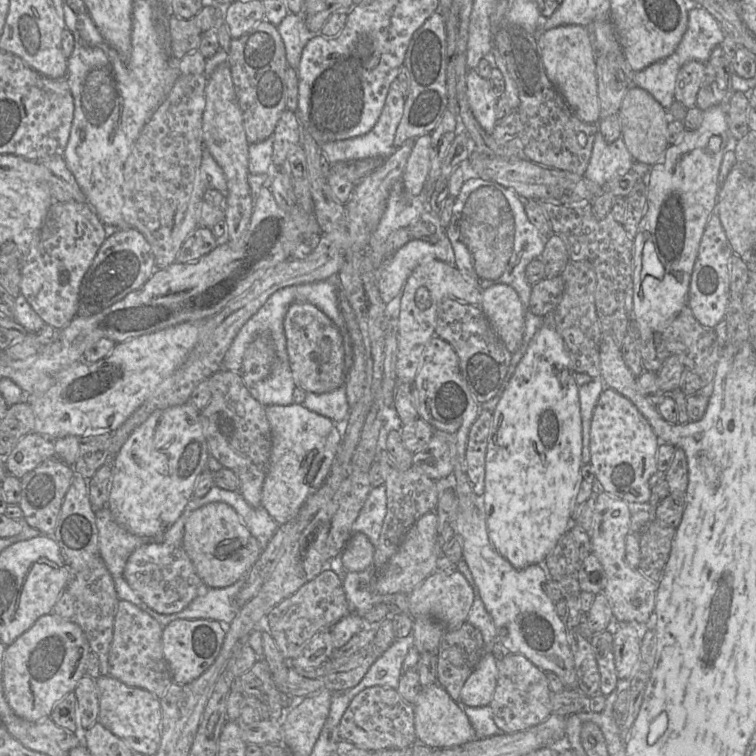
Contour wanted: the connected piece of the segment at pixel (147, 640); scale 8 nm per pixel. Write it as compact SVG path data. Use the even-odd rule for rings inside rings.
M119 599L109 654L109 675L128 686L151 692L161 699L173 682L162 650L163 626L132 602Z

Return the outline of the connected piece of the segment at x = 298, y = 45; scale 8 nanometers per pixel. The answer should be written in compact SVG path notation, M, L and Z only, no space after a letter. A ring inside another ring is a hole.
M288 13L277 26L277 29L285 45L288 64L297 70L303 48L311 38L321 34L308 30L304 13Z

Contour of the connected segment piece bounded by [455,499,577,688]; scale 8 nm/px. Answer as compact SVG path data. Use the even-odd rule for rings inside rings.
M482 499L479 510L458 509L455 534L462 538L462 557L492 617L500 646L508 653L524 655L545 673L555 673L566 688L577 688L574 658L565 621L557 614L555 603L545 592L548 582L546 571L539 564L517 569L499 554L489 540Z

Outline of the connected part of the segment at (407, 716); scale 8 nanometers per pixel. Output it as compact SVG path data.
M365 688L353 698L344 713L339 737L367 751L403 749L419 743L415 734L413 704L406 702L395 689Z

